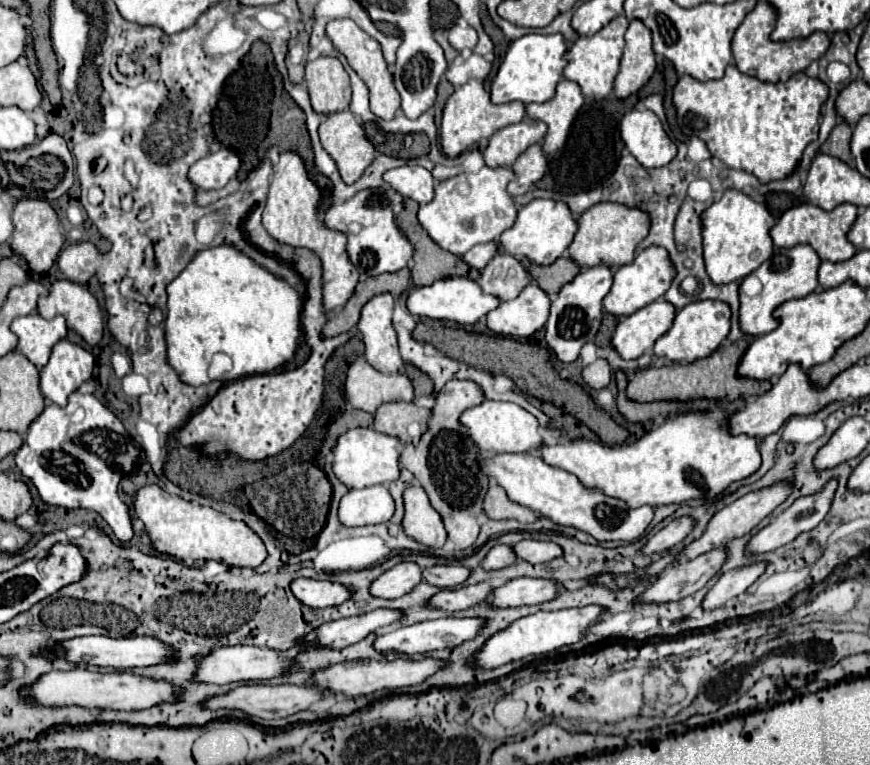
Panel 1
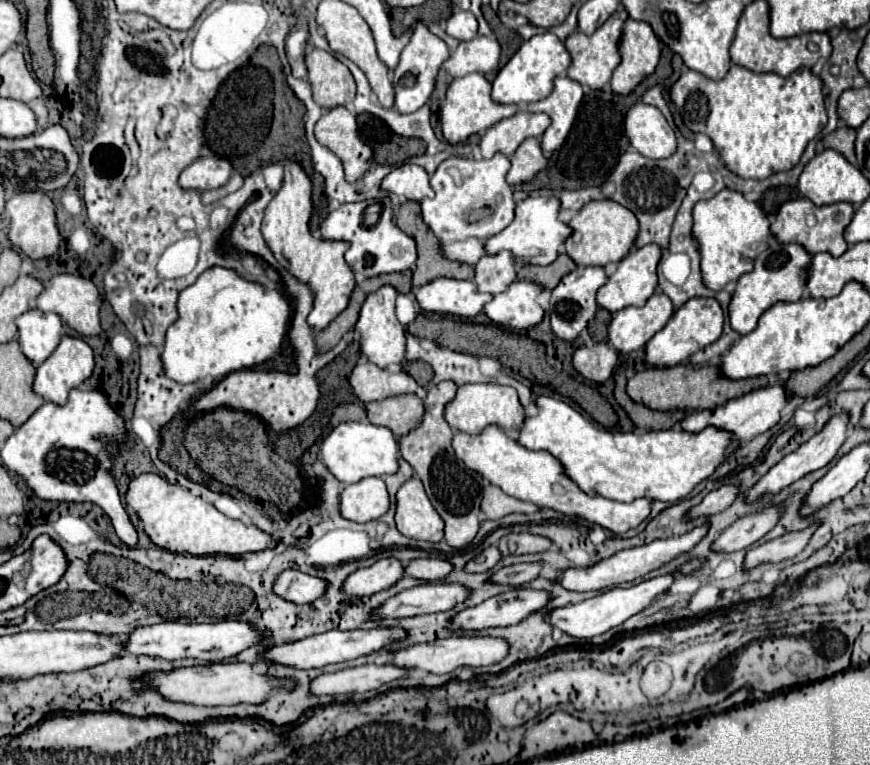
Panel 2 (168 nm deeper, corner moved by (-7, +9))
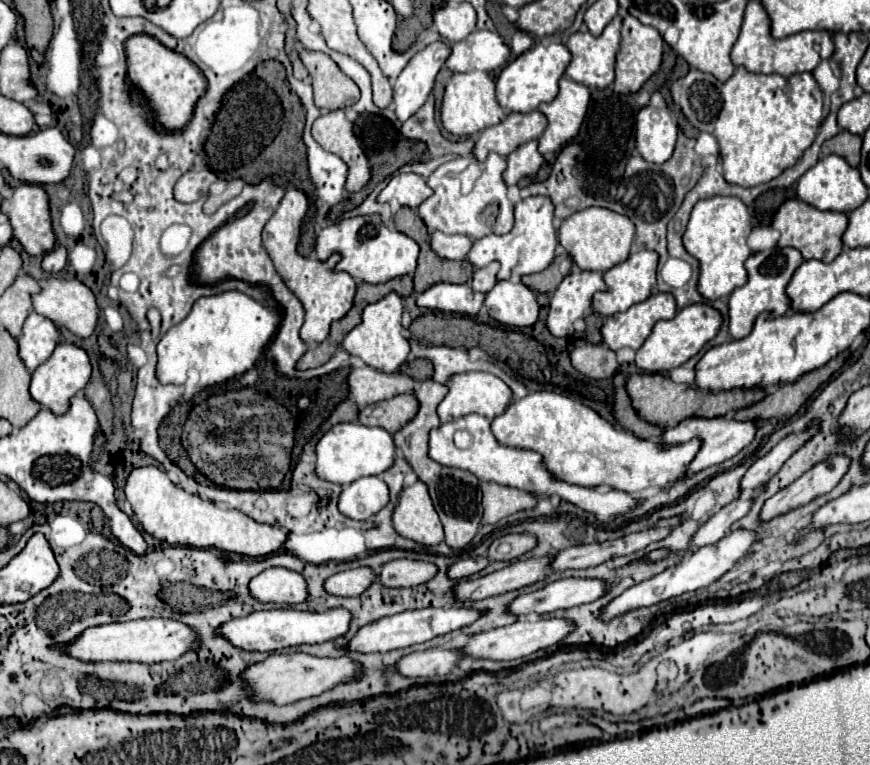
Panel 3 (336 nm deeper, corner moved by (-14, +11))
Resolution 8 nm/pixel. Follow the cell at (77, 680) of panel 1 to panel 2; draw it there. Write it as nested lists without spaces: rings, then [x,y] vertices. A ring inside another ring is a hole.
[[[213,662],[207,666],[189,666],[189,668],[173,668],[173,670],[157,670],[143,676],[143,684],[151,690],[157,690],[165,700],[171,702],[185,702],[185,704],[199,704],[199,706],[229,706],[237,702],[247,704],[259,704],[269,696],[269,690],[275,686],[287,686],[293,684],[289,680],[277,680],[269,678],[265,674],[259,674],[249,664],[221,664]]]

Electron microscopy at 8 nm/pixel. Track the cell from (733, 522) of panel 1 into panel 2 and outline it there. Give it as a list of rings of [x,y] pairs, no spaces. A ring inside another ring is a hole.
[[[839,414],[839,416],[831,418],[831,420],[827,422],[827,426],[825,426],[821,432],[817,432],[811,440],[807,440],[805,444],[801,444],[795,452],[787,454],[787,456],[785,456],[781,462],[777,462],[755,486],[751,486],[745,498],[749,498],[749,502],[755,502],[757,498],[761,498],[761,496],[765,496],[765,494],[777,494],[777,492],[781,492],[783,488],[787,488],[787,486],[791,486],[793,482],[797,482],[799,478],[803,478],[805,474],[809,474],[809,472],[813,472],[813,470],[819,470],[819,468],[823,468],[825,464],[829,464],[831,458],[835,456],[835,452],[839,450],[839,446],[843,444],[843,440],[845,440],[847,424],[849,424],[847,414]]]

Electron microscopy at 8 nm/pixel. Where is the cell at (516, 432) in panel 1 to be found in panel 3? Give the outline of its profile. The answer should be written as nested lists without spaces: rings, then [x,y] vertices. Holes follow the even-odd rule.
[[[464,372],[448,380],[448,394],[438,406],[438,416],[442,422],[452,422],[460,416],[474,414],[474,412],[486,418],[494,418],[494,416],[500,416],[510,402],[512,402],[512,390],[498,376],[490,372]]]

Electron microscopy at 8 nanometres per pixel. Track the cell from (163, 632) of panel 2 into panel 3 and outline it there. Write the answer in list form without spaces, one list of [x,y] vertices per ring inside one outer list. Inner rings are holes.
[[[330,608],[324,612],[300,612],[300,610],[268,610],[268,612],[252,612],[250,616],[236,618],[226,622],[218,632],[224,634],[234,646],[242,650],[258,650],[272,652],[288,646],[300,644],[318,644],[340,638],[348,632],[352,622],[352,612],[346,608]]]

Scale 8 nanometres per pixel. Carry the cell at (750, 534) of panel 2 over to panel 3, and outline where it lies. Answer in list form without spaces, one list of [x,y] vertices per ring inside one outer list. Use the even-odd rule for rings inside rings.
[[[830,456],[824,462],[814,464],[806,474],[802,474],[796,482],[792,482],[788,488],[774,494],[770,500],[766,500],[760,518],[772,520],[774,516],[780,516],[784,512],[790,512],[792,508],[804,506],[810,500],[814,500],[820,494],[830,492],[842,476],[848,472],[850,456]]]

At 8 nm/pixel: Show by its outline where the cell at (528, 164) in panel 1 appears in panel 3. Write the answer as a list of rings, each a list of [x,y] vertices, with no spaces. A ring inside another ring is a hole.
[[[530,140],[530,142],[522,144],[520,148],[516,148],[512,154],[508,154],[506,170],[504,170],[502,178],[504,178],[506,186],[512,186],[524,176],[536,176],[536,172],[540,170],[542,164],[544,164],[544,158],[538,152],[538,142]]]

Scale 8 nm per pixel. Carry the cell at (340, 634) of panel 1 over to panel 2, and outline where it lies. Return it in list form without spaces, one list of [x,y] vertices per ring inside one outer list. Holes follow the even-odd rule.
[[[421,584],[409,588],[385,602],[377,614],[369,614],[369,620],[381,622],[383,618],[407,618],[431,612],[451,610],[457,602],[467,598],[469,590],[459,584]]]

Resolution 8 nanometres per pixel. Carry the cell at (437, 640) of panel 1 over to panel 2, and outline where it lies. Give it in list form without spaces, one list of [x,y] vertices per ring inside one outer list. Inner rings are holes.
[[[515,588],[499,596],[493,596],[473,608],[457,612],[449,620],[447,628],[457,632],[457,630],[485,630],[495,626],[519,624],[531,612],[541,610],[549,598],[551,598],[549,592]]]

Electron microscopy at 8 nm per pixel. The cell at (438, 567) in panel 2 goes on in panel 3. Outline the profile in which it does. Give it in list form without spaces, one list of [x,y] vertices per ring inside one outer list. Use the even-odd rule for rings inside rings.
[[[402,558],[402,560],[386,562],[378,574],[378,580],[382,586],[388,588],[410,588],[434,578],[436,570],[438,568],[430,562]]]

